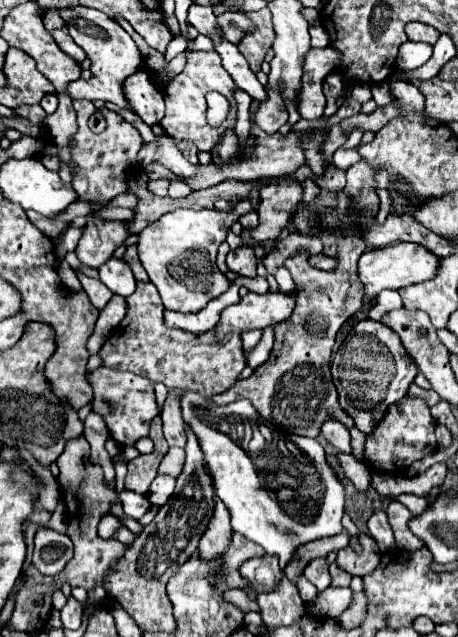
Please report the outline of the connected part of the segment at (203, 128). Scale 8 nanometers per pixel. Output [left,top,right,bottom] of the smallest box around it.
[158,51,237,151]

